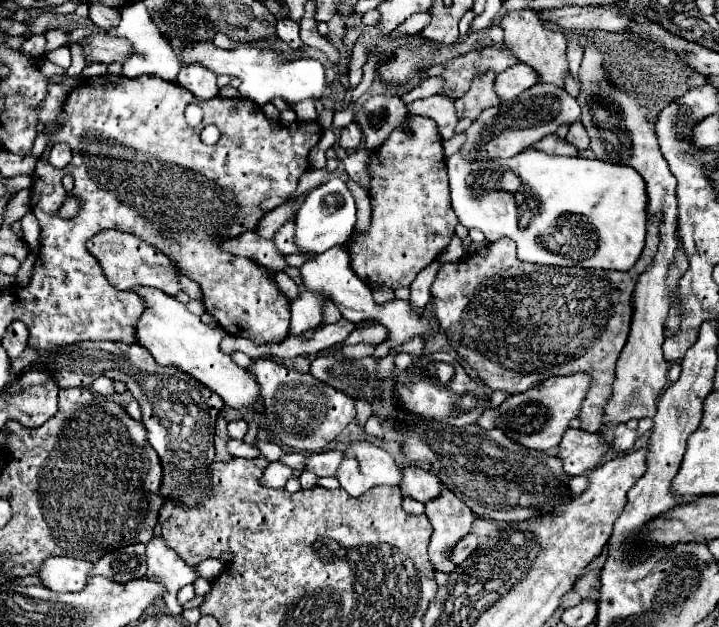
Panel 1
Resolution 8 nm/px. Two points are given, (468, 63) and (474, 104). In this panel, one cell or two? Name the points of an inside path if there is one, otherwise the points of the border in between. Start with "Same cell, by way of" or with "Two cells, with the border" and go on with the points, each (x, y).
Two cells, with the border (454, 101), (467, 94), (468, 89), (471, 89), (472, 81), (477, 76), (487, 72), (494, 72), (496, 75)

